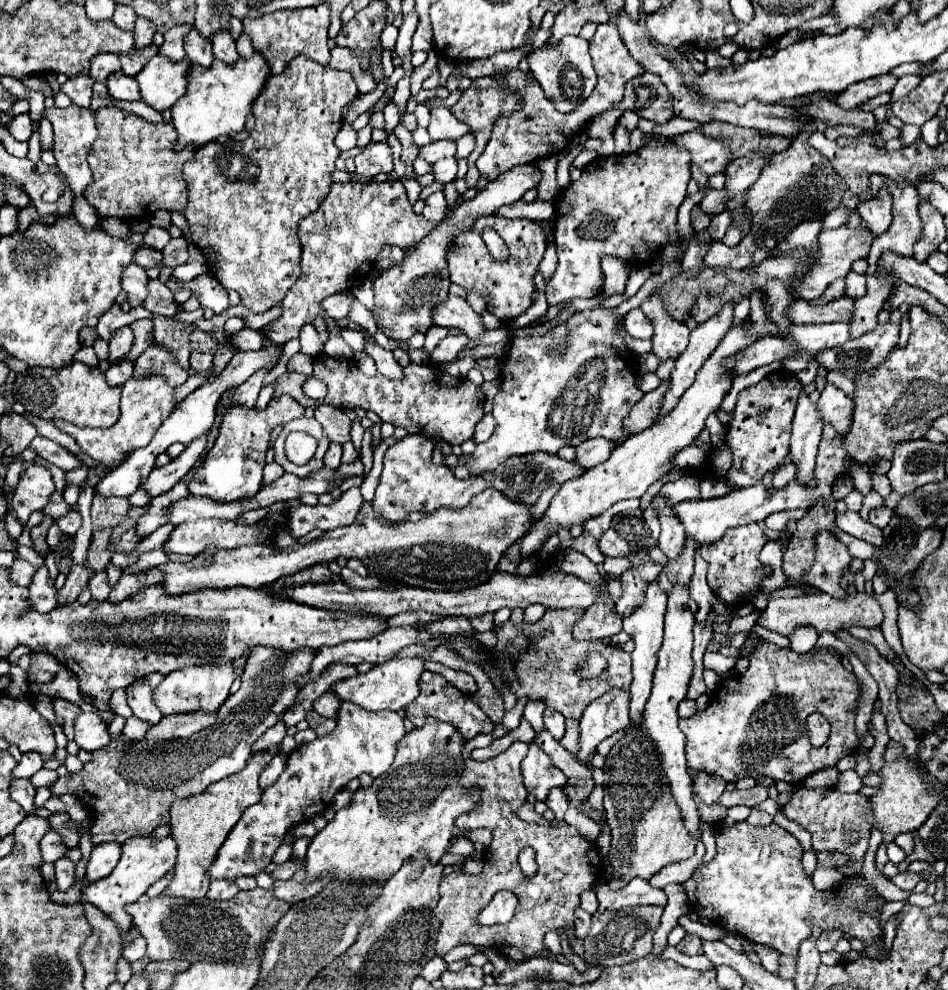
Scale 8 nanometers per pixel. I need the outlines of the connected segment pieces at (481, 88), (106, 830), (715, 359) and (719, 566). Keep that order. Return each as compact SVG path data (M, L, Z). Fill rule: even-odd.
M480 77L480 79L478 79L478 87L468 87L468 89L462 93L460 101L450 109L452 115L454 115L458 121L462 121L462 123L466 123L466 125L470 127L470 133L472 133L474 139L476 139L476 147L474 147L474 151L468 155L468 173L466 173L466 185L468 185L468 187L476 187L476 181L480 179L480 173L478 173L478 169L476 169L476 159L482 155L482 151L484 151L484 147L486 147L486 143L488 143L488 139L490 139L490 129L492 129L494 119L498 119L500 115L510 115L510 113L516 111L516 109L520 109L520 97L518 97L518 95L512 95L512 93L504 95L504 93L498 89L496 79L492 79L492 77Z
M264 645L250 647L242 685L224 701L218 721L212 727L188 739L172 739L172 743L160 747L146 739L126 743L122 733L116 737L110 735L110 743L92 751L92 759L84 763L82 771L58 777L58 781L48 787L50 793L58 797L70 793L84 801L92 817L90 835L94 845L104 841L122 845L130 837L150 835L158 825L170 823L170 807L176 799L198 795L208 785L244 769L254 741L294 703L298 693L296 677L308 671L312 655L316 655L316 651L300 649L294 651L290 659L284 659L284 651L280 649Z
M746 317L742 323L734 325L724 339L720 341L720 345L716 347L716 351L706 359L706 363L702 365L702 369L696 375L696 381L690 389L686 389L686 393L680 397L678 405L664 417L660 417L650 429L632 435L628 441L624 441L622 445L618 445L610 459L588 469L584 475L566 481L558 495L552 499L550 507L546 509L544 517L534 521L530 531L522 537L520 543L520 555L528 557L532 555L548 537L556 535L560 529L570 529L574 525L584 525L588 519L604 513L606 509L610 509L614 503L622 501L622 499L630 499L630 497L642 497L646 493L646 489L658 481L662 475L670 473L674 469L674 457L676 453L680 453L686 445L692 443L692 439L704 429L706 417L714 411L720 409L726 393L732 387L732 379L734 373L728 367L728 359L738 355L740 351L744 351L748 345L756 343L758 337L750 333L752 321L750 317Z
M750 523L744 527L728 529L726 535L716 543L702 545L700 555L708 563L708 585L716 597L720 597L722 591L726 589L730 607L740 607L740 603L750 603L762 591L762 581L770 577L758 571L762 567L758 555L766 545L766 541L768 539L764 537L762 529L756 523Z

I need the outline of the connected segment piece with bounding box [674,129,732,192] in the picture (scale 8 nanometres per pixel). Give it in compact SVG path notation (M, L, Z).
M700 129L678 135L674 137L674 141L678 141L684 149L690 149L692 153L690 169L692 169L692 177L696 179L700 192L705 189L706 179L710 175L724 173L732 159L732 153L728 151L728 145L722 139L706 137L702 135Z

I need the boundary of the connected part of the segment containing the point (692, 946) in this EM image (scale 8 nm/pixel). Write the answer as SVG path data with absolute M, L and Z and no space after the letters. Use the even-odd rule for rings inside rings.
M686 935L678 945L676 949L680 953L686 953L686 955L700 955L702 953L702 947L700 947L700 937L696 935Z

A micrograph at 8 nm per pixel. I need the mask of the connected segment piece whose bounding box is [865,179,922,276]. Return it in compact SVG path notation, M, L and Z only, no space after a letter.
M894 179L886 181L886 189L894 199L894 221L886 233L874 239L866 259L866 276L876 271L876 261L884 251L892 251L902 257L912 257L912 247L922 235L922 219L918 215L918 191L914 187L908 187L908 183L896 183Z

